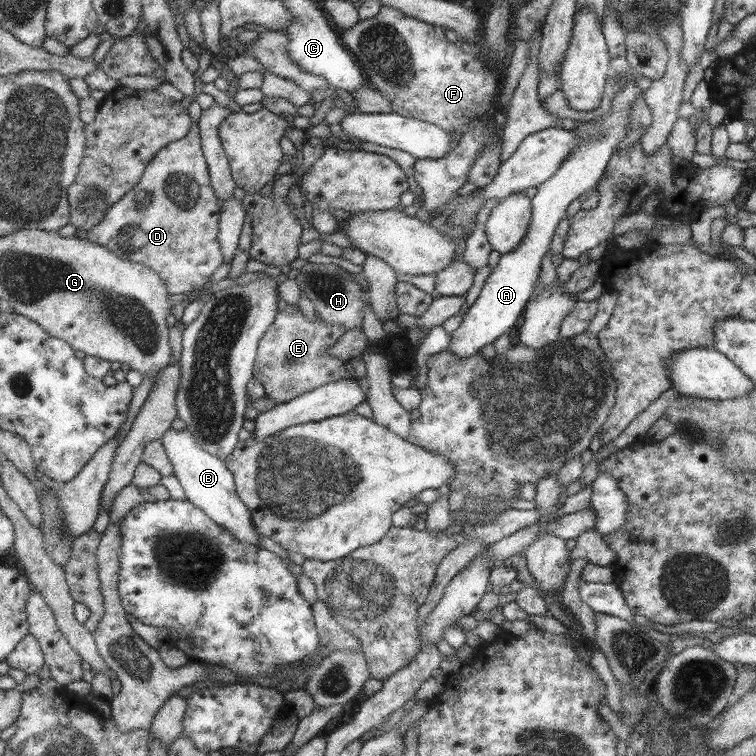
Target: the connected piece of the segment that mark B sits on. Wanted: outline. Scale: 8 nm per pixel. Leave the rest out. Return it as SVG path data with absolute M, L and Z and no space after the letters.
M171 427L164 433L161 441L168 460L174 465L175 476L184 489L188 502L200 507L216 524L232 531L237 539L260 547L252 526L251 511L236 492L235 475L227 467L226 462L202 448L193 432L186 427L182 430Z

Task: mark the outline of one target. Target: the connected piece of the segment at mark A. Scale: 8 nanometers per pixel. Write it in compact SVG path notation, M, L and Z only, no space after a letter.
M633 70L615 74L615 77L620 78L624 86L622 91L616 93L612 101L612 113L607 117L597 115L586 122L576 121L577 127L573 128L573 131L579 134L579 146L572 154L569 154L562 166L553 173L552 178L537 187L538 192L531 198L532 218L524 241L520 243L516 251L502 255L498 266L486 280L478 300L464 314L459 327L450 334L451 339L447 351L456 354L458 358L464 360L464 358L476 356L476 353L480 354L481 348L486 344L510 332L534 294L534 287L542 266L541 261L550 250L552 235L567 215L566 208L580 194L595 188L599 180L603 178L617 144L628 134L627 124L631 117L629 116L631 102L642 97L644 92L634 85L634 79L638 75Z

